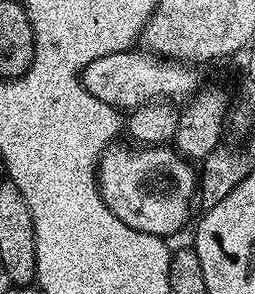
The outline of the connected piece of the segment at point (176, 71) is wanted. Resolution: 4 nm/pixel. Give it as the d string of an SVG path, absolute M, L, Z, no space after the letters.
M147 51L136 52L111 53L102 55L102 59L94 59L94 63L86 66L82 74L86 91L90 91L94 99L102 99L102 103L121 111L137 109L147 101L176 99L172 97L188 99L197 92L200 77L192 70L195 68L191 64L169 61Z

